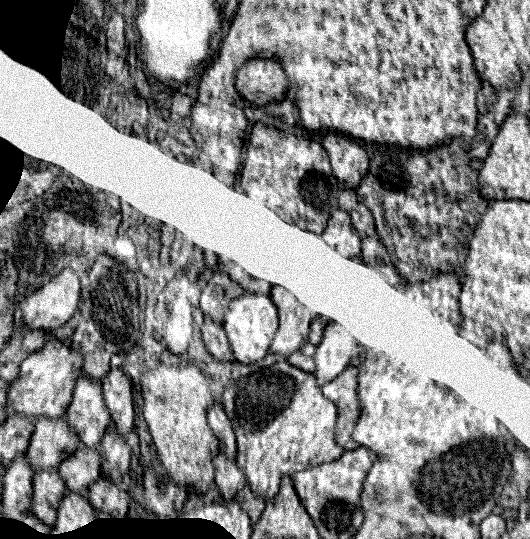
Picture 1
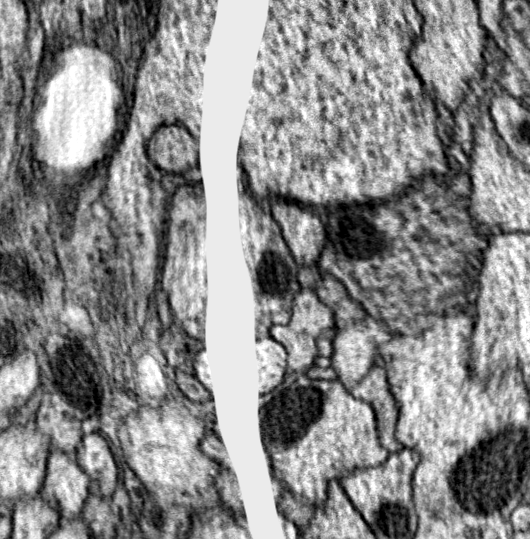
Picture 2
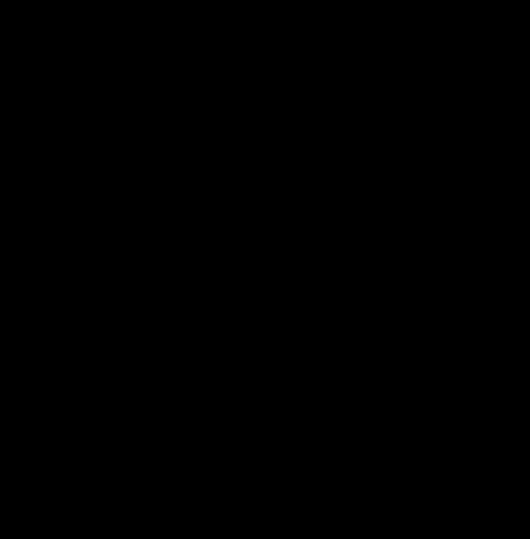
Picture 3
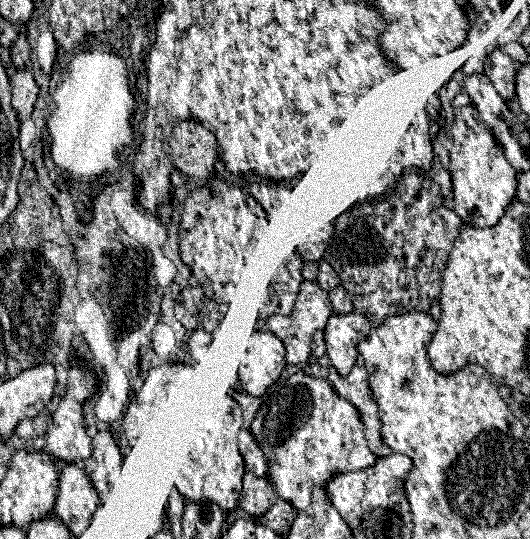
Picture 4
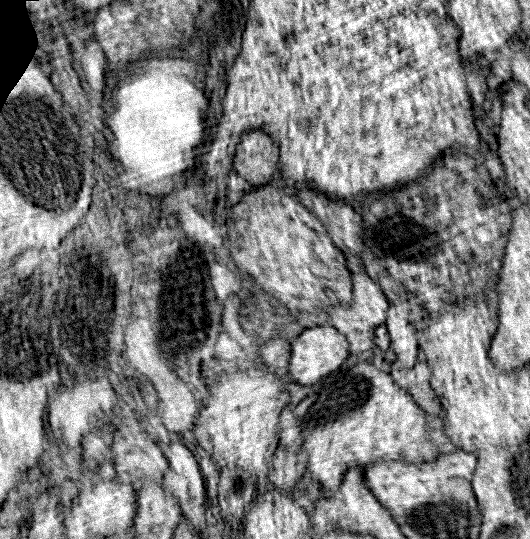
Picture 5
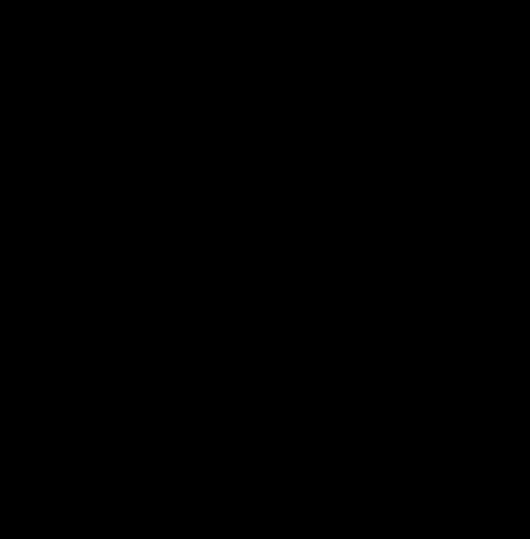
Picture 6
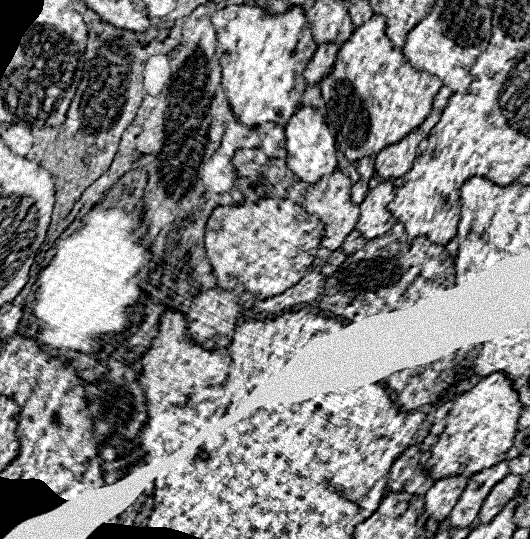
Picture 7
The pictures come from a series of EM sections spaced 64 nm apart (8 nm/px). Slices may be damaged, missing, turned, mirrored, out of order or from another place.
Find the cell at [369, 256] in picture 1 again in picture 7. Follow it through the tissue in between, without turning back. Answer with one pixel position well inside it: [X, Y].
[354, 242]

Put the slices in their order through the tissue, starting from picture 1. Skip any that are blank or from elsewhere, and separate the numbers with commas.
1, 2, 4, 5, 7

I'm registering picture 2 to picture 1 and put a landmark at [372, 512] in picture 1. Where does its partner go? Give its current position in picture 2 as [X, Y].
[423, 515]

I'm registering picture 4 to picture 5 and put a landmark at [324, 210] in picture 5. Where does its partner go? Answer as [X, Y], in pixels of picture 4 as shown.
[268, 192]

